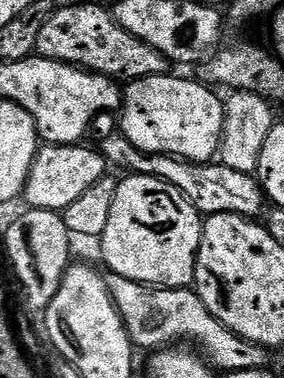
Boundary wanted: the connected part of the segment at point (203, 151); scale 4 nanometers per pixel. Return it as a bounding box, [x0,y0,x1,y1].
[119,73,224,163]

